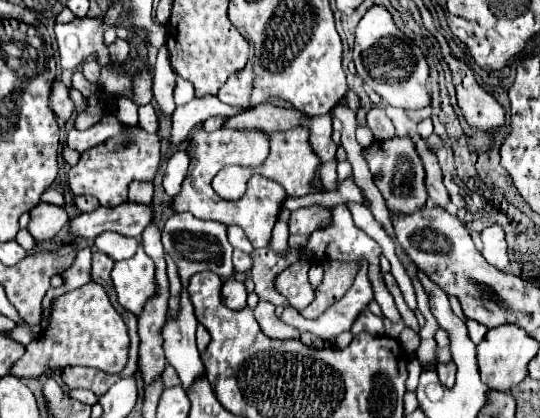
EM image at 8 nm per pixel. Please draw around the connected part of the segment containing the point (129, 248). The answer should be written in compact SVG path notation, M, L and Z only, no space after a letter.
M102 232L94 238L94 244L98 246L100 252L108 254L112 260L126 260L134 256L138 240L130 236L122 236L118 232Z

